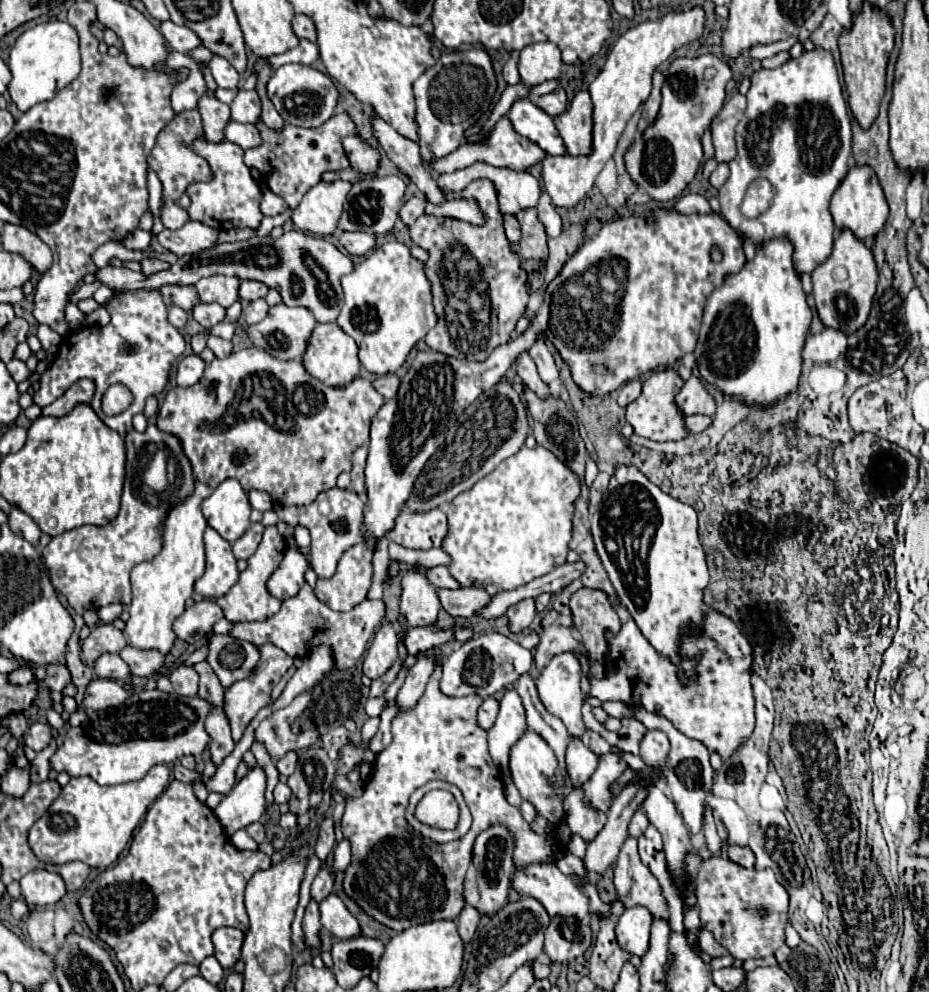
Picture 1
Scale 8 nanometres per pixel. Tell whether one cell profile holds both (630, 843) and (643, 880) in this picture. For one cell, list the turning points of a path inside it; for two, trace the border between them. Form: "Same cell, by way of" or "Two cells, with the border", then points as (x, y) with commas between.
Same cell, by way of (633, 862)

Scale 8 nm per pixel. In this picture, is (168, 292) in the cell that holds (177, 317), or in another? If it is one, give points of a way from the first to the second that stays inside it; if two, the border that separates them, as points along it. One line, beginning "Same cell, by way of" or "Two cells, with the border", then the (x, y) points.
Two cells, with the border (168, 307), (179, 306), (179, 308), (182, 308), (183, 310), (185, 310), (185, 312), (190, 313)

